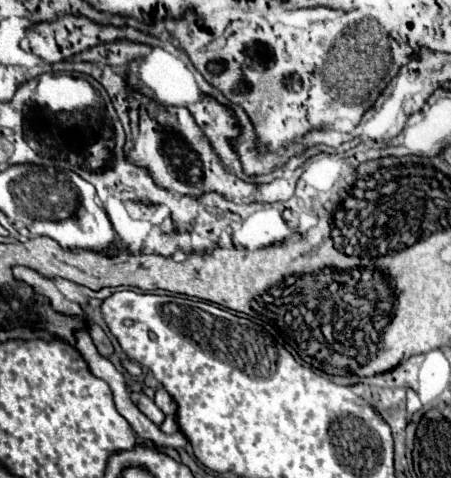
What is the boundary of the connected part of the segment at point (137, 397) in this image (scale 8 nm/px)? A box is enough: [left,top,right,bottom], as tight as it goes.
[132,392,164,424]

